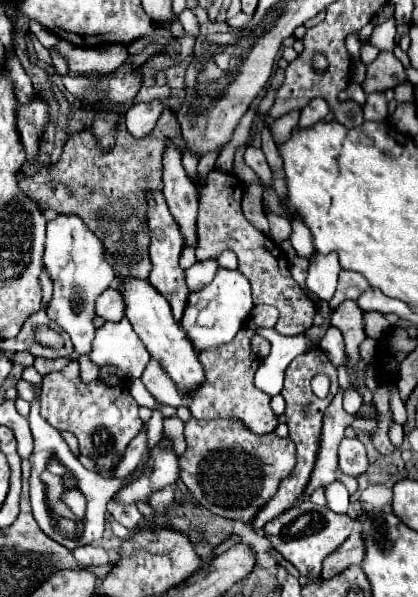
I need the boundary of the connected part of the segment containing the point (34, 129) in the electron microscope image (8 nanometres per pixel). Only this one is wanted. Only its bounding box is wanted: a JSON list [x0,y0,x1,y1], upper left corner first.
[17,95,47,161]

